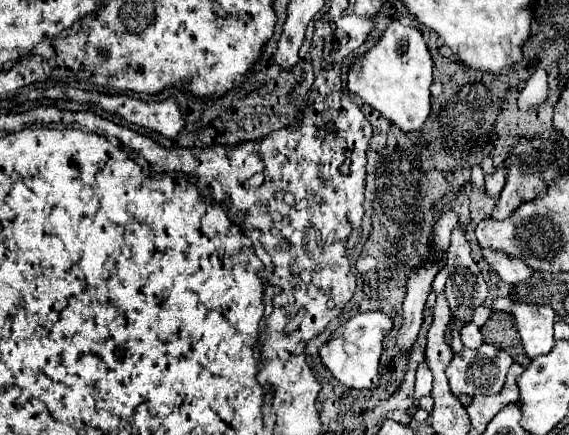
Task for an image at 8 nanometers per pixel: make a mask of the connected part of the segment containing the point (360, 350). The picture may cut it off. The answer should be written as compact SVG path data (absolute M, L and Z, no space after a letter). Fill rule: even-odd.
M361 312L349 318L343 326L339 326L333 338L319 350L323 364L331 370L331 374L349 388L377 388L379 386L379 360L383 354L383 340L393 330L393 320L379 312Z

